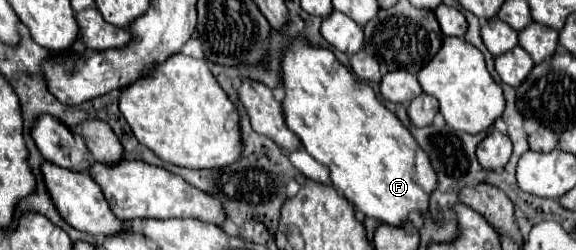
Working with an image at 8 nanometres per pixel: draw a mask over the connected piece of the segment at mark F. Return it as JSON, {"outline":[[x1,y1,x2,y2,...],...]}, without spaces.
{"outline":[[293,40,287,46,283,58,283,90,285,98,283,112,289,130,293,130,305,150,321,164,331,170,333,186,343,192,343,196,365,216,375,218,377,222,403,226,411,222,409,214,427,214,431,192,437,188,437,174,427,158,427,152,415,142,411,132,401,124,401,120,387,110,377,98,369,84,357,82,347,66,343,66,331,50,315,48,305,40]]}

